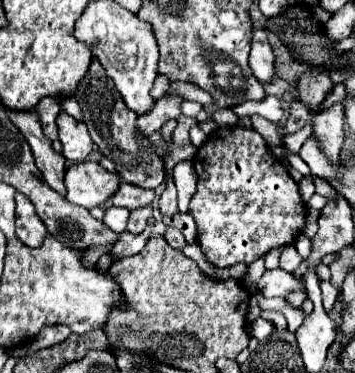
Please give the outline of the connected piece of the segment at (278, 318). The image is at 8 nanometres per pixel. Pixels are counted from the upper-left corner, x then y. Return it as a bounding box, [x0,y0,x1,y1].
[261,311,287,330]

